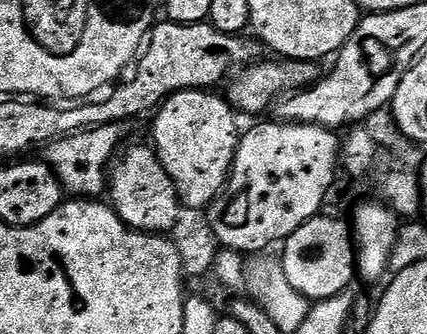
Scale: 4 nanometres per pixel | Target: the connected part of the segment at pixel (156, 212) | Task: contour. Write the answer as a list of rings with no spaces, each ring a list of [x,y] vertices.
[[[153,146],[128,147],[115,154],[108,171],[110,206],[134,231],[144,231],[151,235],[166,235],[173,232],[184,204],[178,198],[178,190],[172,177],[168,177]]]

